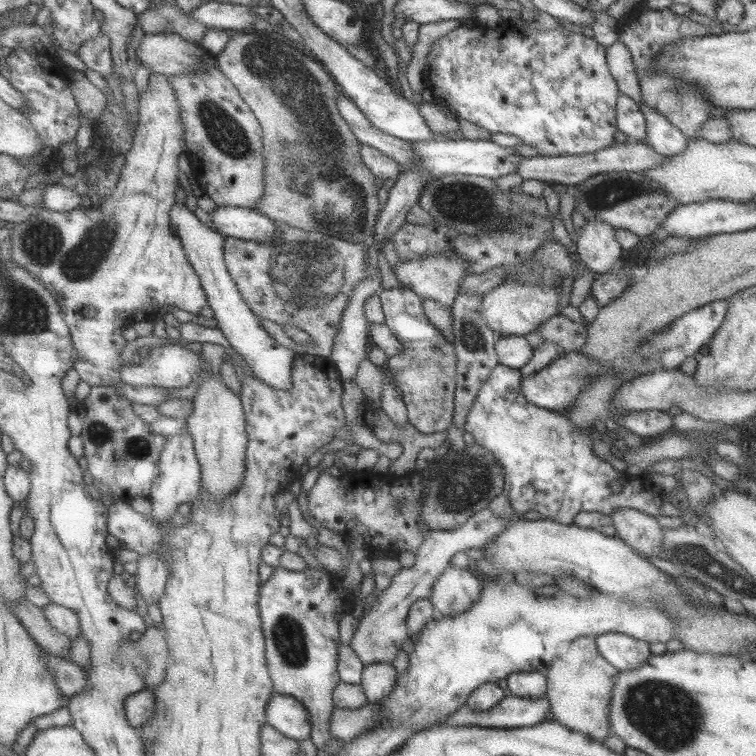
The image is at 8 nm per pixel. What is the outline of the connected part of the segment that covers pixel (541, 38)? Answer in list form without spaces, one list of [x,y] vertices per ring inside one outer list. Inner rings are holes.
[[[522,18],[514,22],[507,19],[496,28],[490,29],[479,25],[473,28],[460,26],[433,43],[427,55],[422,74],[426,88],[430,89],[434,94],[435,104],[447,106],[460,119],[466,119],[484,127],[492,134],[502,132],[502,134],[517,136],[524,142],[520,144],[527,144],[537,148],[542,156],[583,155],[614,144],[614,134],[617,131],[616,105],[618,98],[621,97],[621,92],[619,91],[617,80],[613,77],[608,66],[606,47],[602,46],[594,37],[588,38],[582,33],[573,33],[563,26],[557,29],[546,29],[544,24],[537,19],[532,22],[524,21]]]

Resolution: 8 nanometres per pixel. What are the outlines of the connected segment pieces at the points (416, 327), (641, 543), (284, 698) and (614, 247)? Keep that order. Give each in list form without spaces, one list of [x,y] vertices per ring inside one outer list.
[[[406,287],[383,288],[379,295],[385,324],[401,342],[401,351],[389,357],[384,368],[401,392],[409,423],[422,434],[446,431],[453,422],[455,411],[458,364],[455,346],[428,322],[422,306],[424,299],[413,290]]]
[[[622,507],[615,510],[611,517],[617,530],[616,536],[628,546],[646,556],[659,556],[665,530],[655,516],[634,508]]]
[[[276,694],[268,706],[268,722],[296,740],[313,736],[312,714],[305,702],[286,694]]]
[[[586,218],[586,223],[580,232],[578,232],[578,255],[580,255],[581,262],[584,263],[593,272],[596,271],[598,275],[610,272],[612,267],[616,267],[622,263],[621,254],[622,248],[616,240],[616,229],[611,224],[596,220],[596,218]]]

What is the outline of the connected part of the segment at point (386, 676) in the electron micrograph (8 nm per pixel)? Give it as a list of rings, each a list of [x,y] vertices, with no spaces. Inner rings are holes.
[[[375,663],[365,666],[361,677],[362,688],[365,688],[369,703],[378,703],[390,697],[396,687],[397,672],[393,664]]]

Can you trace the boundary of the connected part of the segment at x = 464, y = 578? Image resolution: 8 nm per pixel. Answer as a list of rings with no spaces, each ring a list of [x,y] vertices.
[[[448,567],[434,583],[430,602],[443,616],[462,614],[480,598],[484,580],[472,569]]]

